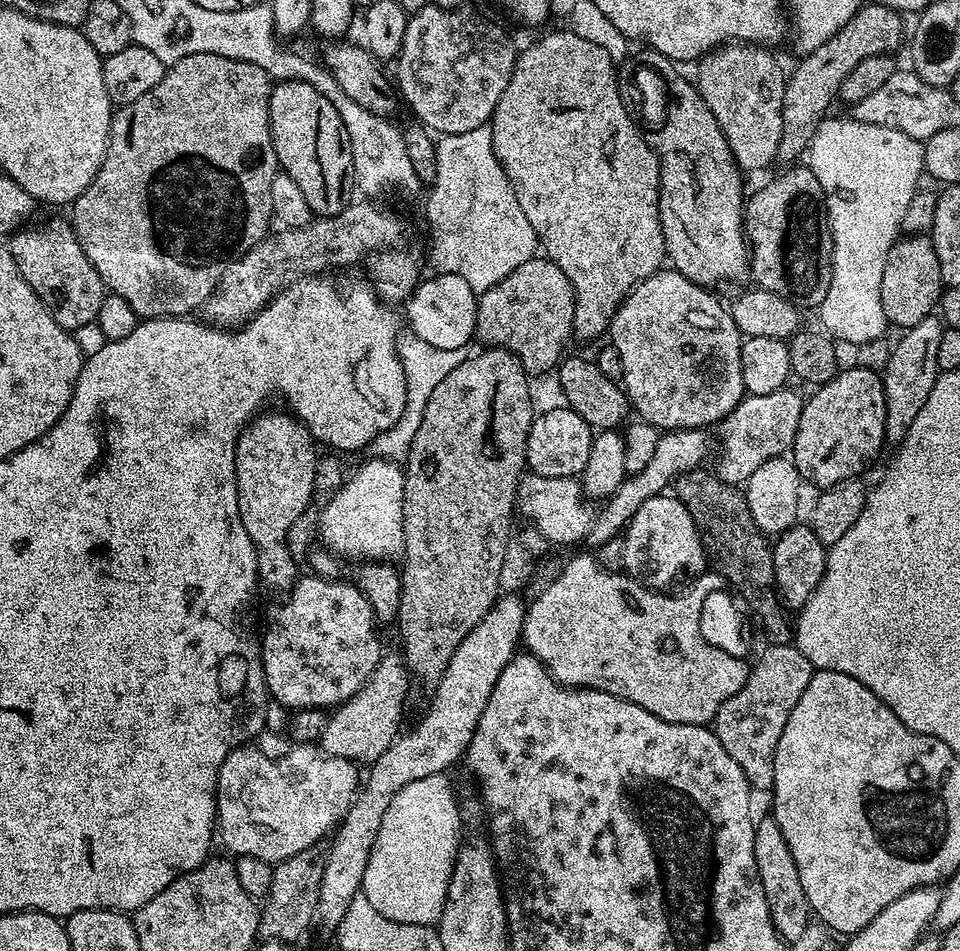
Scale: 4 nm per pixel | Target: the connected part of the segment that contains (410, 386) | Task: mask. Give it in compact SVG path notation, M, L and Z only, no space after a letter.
M404 330L396 337L396 356L400 359L401 366L404 368L404 377L406 378L406 402L404 413L390 430L378 434L372 441L370 448L379 459L400 462L407 457L410 446L414 442L414 434L418 434L418 426L422 422L422 414L426 410L426 402L430 402L430 394L434 394L434 386L454 370L466 358L464 348L455 348L454 350L442 350L438 346L430 346L415 332Z

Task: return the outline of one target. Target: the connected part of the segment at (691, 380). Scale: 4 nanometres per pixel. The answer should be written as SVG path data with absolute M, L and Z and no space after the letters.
M661 270L654 273L653 276L648 276L640 284L637 284L624 297L624 301L620 303L619 308L616 309L616 313L612 315L610 342L618 350L618 354L622 358L622 370L624 371L622 387L630 401L631 407L635 411L637 408L644 415L641 416L643 423L652 424L658 430L679 430L682 428L699 428L704 430L707 429L707 424L712 424L712 426L719 425L724 417L729 416L739 406L740 401L746 395L743 384L742 364L740 362L742 334L734 322L731 311L725 305L723 308L708 292L711 291L707 287L690 282L681 272Z

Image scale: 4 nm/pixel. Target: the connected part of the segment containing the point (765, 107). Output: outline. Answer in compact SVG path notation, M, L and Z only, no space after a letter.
M728 42L715 50L699 57L700 73L694 76L694 83L699 88L706 106L714 114L726 142L730 146L736 165L745 173L755 168L764 168L777 155L780 145L782 94L786 72L780 69L780 64L767 52L767 47L756 42Z

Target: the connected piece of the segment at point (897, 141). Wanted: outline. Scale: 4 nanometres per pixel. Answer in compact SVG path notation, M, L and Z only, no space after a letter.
M847 119L821 120L806 149L807 167L818 178L823 193L832 250L832 277L818 312L828 336L848 344L868 344L886 329L880 301L886 255L884 235L895 216L903 217L908 203L921 187L924 144L890 126Z

